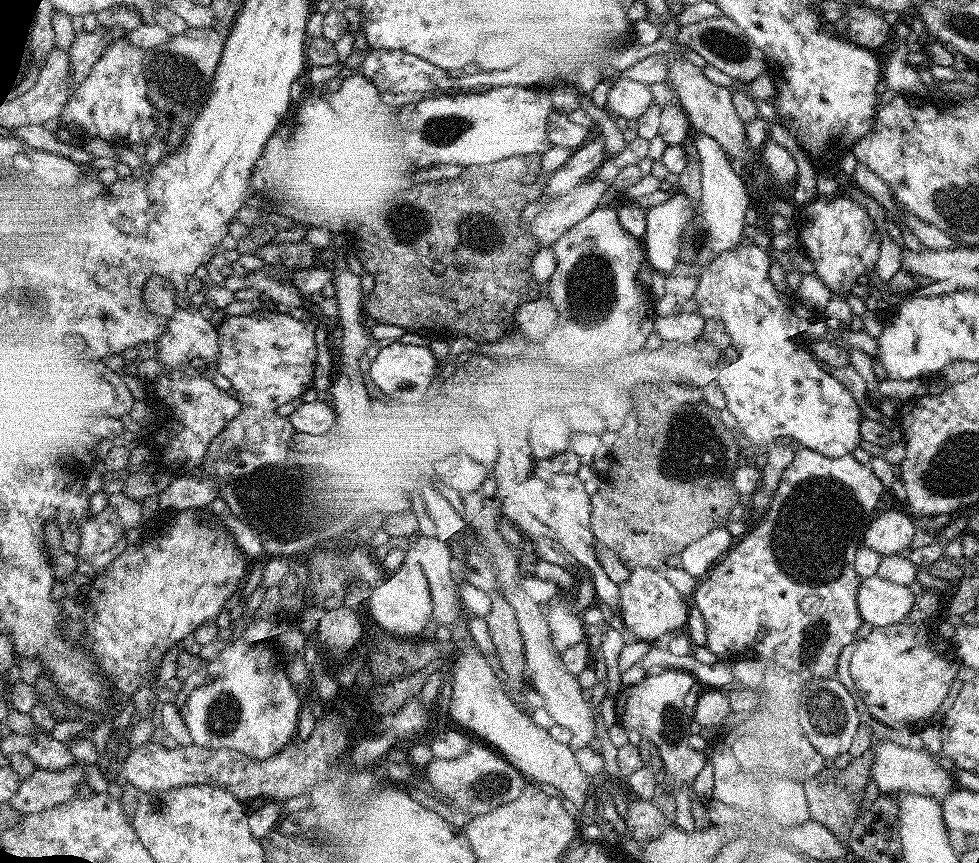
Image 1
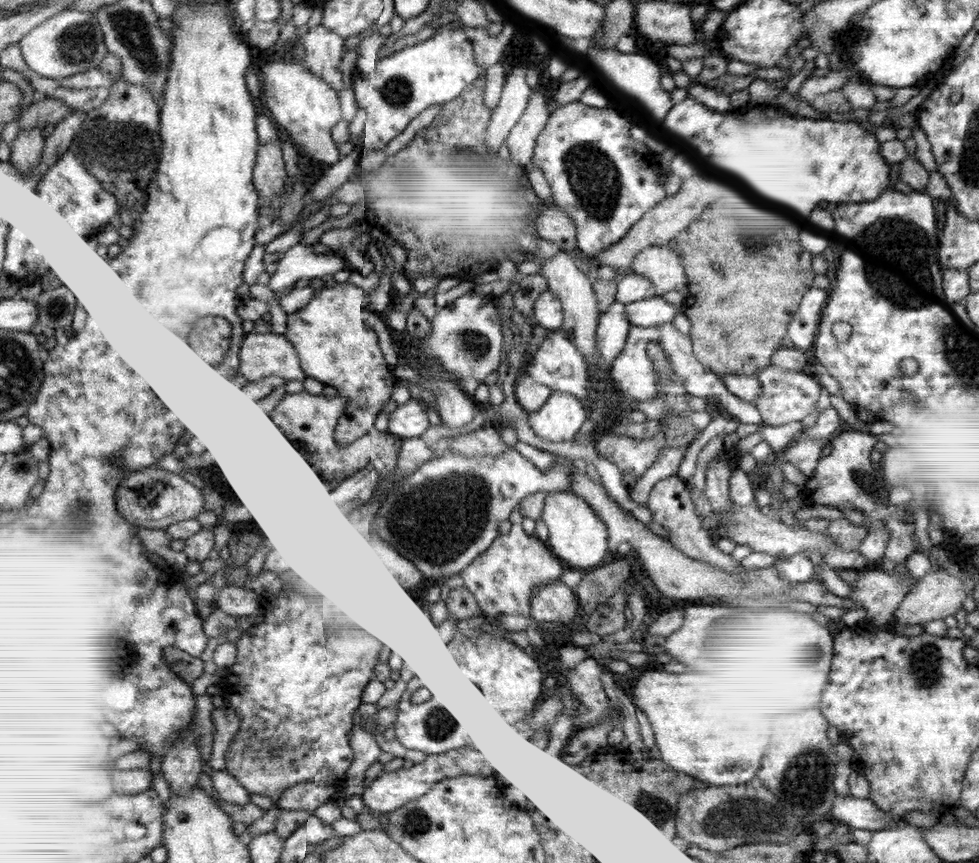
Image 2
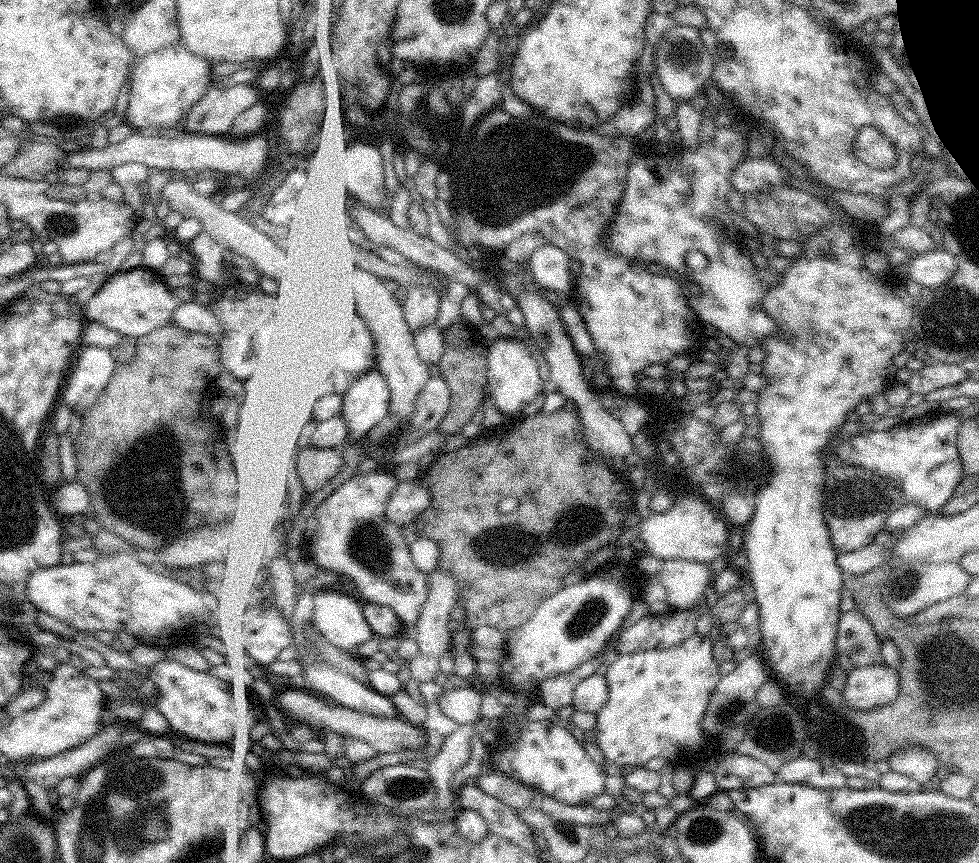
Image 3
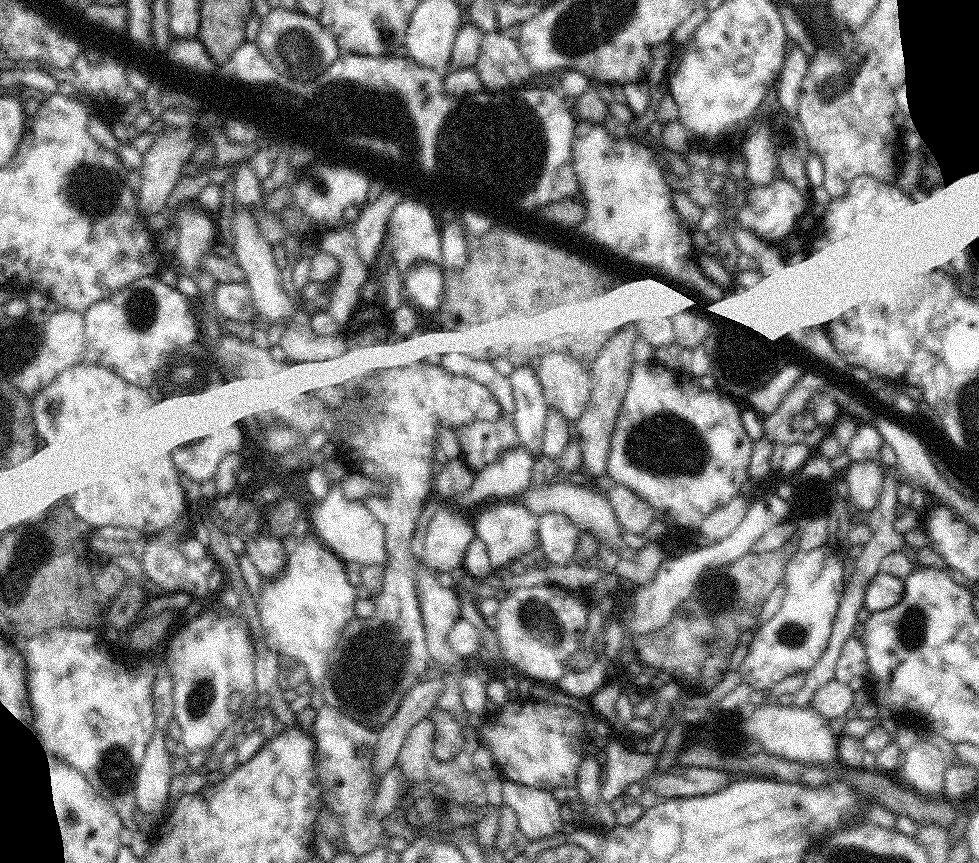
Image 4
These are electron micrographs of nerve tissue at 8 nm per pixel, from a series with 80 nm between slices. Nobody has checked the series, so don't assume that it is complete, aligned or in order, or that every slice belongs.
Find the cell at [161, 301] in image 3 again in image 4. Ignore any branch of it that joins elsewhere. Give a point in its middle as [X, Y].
[413, 236]

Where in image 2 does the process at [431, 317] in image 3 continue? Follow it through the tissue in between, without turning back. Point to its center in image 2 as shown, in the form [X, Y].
[560, 417]

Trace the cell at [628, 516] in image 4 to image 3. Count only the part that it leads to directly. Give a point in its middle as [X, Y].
[410, 500]

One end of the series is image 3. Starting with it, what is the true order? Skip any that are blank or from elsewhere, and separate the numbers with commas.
3, 1, 2, 4

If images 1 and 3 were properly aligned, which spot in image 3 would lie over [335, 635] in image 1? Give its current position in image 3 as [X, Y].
[389, 116]

